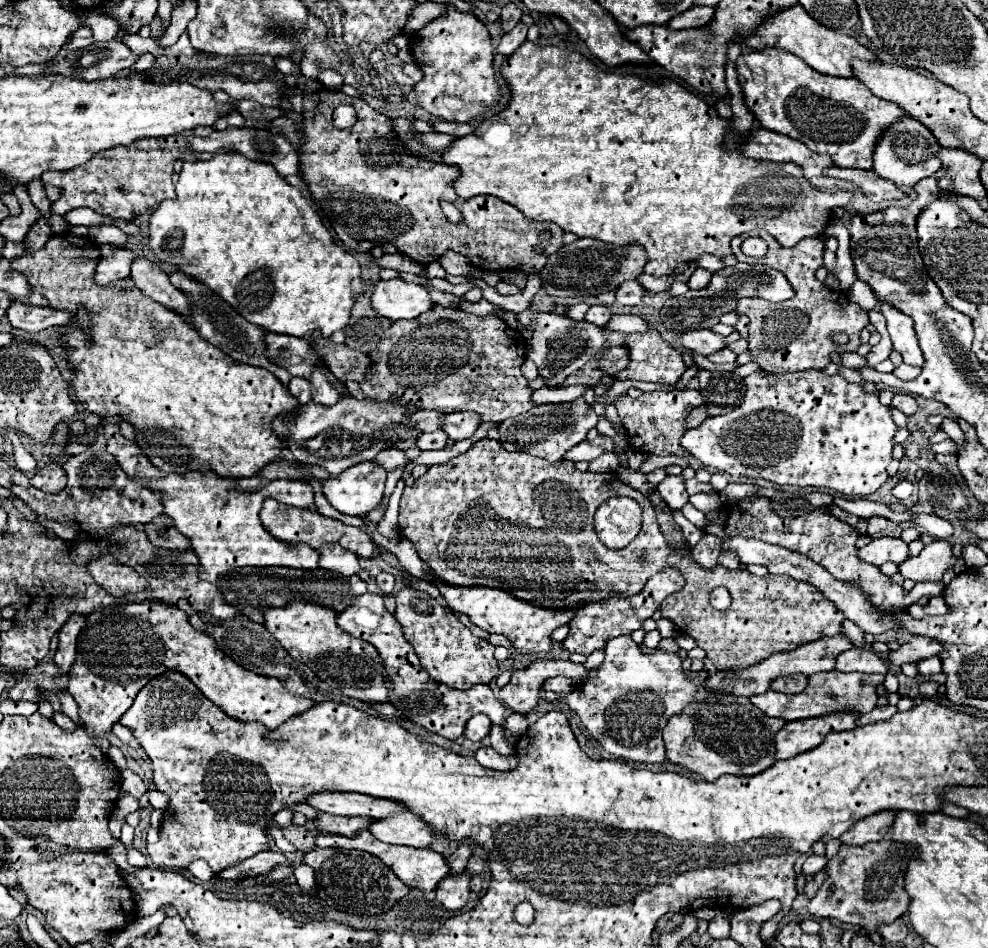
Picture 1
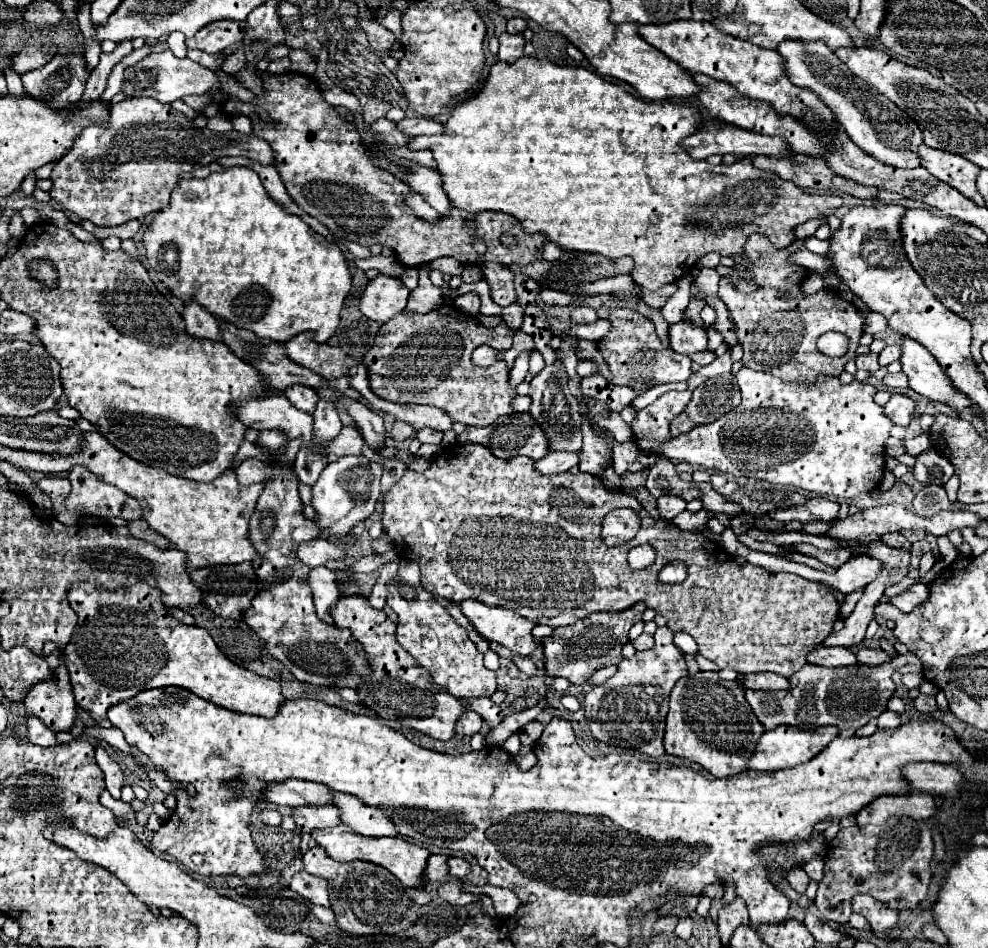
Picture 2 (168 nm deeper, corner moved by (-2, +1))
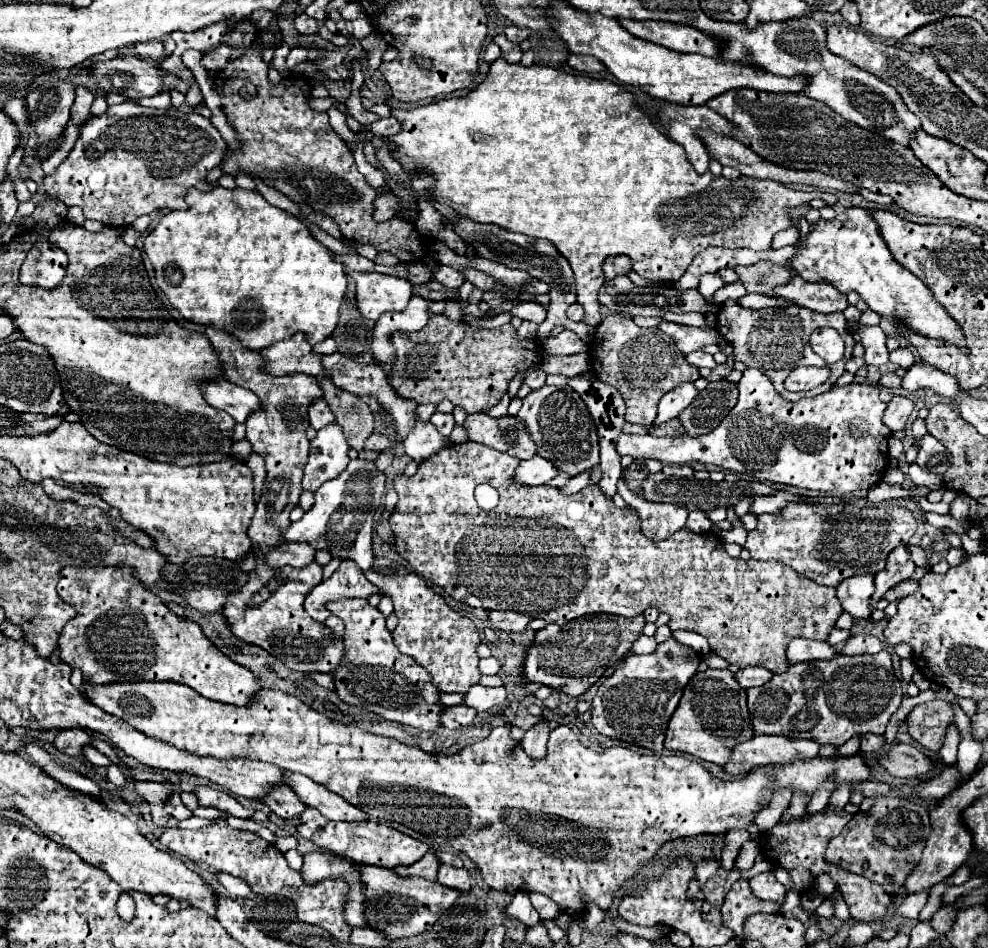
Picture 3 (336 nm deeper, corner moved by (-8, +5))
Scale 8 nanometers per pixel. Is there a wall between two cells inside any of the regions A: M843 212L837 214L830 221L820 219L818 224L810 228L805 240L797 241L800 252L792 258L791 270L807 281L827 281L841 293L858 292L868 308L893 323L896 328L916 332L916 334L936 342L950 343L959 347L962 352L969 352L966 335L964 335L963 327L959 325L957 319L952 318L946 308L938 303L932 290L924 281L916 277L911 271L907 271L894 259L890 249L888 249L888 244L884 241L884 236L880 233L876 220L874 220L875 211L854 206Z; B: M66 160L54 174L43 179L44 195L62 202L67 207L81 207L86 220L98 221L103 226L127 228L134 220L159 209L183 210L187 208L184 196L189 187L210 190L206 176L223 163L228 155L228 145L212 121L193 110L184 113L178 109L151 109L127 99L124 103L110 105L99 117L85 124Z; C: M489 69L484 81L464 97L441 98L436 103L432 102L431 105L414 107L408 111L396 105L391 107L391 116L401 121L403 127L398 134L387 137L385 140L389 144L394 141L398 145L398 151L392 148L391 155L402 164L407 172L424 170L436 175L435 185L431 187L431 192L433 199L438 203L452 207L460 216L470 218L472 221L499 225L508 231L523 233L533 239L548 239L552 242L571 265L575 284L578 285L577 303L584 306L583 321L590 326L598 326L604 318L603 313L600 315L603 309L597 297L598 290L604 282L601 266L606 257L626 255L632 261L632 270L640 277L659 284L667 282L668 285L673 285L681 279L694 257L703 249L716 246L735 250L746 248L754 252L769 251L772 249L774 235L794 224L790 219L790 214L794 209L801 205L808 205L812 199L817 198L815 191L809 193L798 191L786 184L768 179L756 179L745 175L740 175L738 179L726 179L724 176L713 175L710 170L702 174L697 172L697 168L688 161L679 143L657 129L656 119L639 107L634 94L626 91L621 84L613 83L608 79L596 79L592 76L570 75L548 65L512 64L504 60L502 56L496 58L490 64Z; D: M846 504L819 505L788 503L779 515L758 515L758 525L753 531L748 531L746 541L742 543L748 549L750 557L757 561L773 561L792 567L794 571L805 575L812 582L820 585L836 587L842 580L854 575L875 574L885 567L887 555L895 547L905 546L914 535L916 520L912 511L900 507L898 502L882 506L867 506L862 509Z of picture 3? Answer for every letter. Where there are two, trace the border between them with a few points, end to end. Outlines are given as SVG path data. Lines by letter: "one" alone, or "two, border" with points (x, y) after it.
A: one
B: one
C: one
D: one

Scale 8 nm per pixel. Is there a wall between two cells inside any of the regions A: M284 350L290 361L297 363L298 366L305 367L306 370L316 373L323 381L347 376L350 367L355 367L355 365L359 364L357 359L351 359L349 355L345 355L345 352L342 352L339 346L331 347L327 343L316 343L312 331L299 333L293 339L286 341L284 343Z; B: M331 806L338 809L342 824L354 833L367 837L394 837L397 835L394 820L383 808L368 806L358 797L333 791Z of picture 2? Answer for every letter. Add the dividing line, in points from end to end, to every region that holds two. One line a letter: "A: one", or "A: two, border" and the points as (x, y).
A: one
B: one

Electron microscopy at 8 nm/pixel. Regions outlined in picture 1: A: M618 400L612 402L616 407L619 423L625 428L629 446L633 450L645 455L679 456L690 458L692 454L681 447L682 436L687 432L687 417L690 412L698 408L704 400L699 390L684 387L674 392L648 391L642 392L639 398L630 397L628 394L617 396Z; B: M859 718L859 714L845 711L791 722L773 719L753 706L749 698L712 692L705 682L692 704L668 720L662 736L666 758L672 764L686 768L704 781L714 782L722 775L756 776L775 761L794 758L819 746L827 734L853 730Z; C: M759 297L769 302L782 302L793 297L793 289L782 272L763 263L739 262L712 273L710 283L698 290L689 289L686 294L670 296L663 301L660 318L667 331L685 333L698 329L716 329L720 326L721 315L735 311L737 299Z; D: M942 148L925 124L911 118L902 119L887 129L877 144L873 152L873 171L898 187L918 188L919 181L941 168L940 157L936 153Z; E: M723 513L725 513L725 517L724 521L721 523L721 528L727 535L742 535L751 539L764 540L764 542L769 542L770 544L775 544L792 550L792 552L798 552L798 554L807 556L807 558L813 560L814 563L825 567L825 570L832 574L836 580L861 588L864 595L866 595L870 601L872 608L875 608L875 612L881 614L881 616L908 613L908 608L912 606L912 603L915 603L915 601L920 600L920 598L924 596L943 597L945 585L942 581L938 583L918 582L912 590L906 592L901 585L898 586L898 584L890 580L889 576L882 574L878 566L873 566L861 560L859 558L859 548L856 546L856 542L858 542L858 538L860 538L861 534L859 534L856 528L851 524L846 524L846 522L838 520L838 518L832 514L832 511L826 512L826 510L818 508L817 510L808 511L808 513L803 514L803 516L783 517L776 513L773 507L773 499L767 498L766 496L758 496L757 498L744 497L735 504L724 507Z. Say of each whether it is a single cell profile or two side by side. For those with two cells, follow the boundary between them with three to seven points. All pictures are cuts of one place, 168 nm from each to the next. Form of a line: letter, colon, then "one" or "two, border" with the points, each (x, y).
A: one
B: two, border (787, 721), (773, 737), (774, 756), (777, 760)
C: one
D: one
E: one

